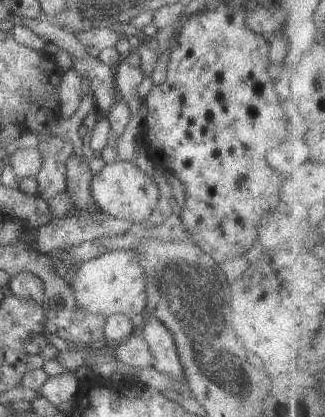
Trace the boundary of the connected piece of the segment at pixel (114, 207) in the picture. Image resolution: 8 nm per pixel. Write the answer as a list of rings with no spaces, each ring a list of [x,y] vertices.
[[[119,159],[106,164],[100,172],[93,175],[90,190],[100,210],[113,218],[127,220],[131,223],[142,223],[148,220],[159,201],[159,188],[154,179],[149,178],[134,163]]]

